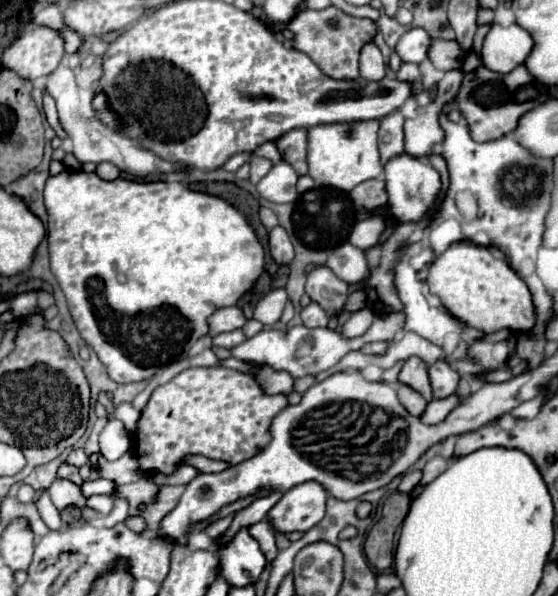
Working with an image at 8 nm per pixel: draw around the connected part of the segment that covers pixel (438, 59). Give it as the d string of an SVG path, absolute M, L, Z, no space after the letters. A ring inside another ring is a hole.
M446 39L432 41L432 47L428 47L428 59L440 71L450 71L450 69L456 69L462 65L458 43L446 41Z

